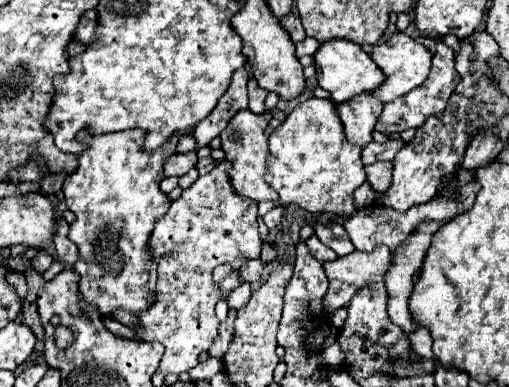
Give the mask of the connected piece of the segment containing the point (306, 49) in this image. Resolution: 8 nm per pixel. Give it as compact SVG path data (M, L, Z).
M306 37L302 43L296 45L296 55L298 57L302 57L302 55L314 55L318 51L318 47L320 47L320 43L316 39Z

